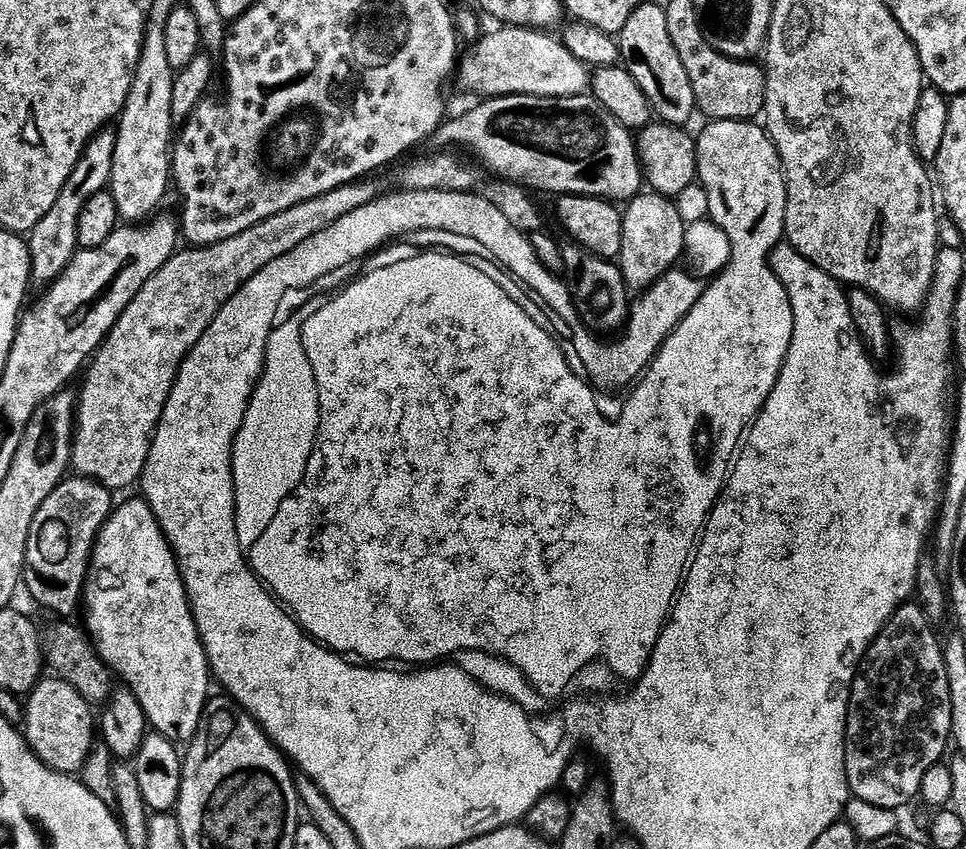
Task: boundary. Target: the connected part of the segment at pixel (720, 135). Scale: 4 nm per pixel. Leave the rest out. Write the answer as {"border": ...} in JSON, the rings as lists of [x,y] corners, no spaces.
{"border":[[[718,120],[707,126],[695,139],[696,171],[705,193],[711,188],[788,188],[776,144],[759,123]]]}

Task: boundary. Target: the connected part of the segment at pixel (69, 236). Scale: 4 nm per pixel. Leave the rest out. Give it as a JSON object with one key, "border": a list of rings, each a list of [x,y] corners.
{"border":[[[101,130],[92,137],[91,142],[84,147],[80,161],[76,163],[76,169],[70,174],[66,186],[62,186],[62,190],[58,194],[54,206],[46,214],[46,218],[42,218],[37,224],[31,225],[29,232],[32,233],[27,233],[26,243],[32,259],[31,283],[33,285],[47,286],[51,284],[53,280],[64,273],[66,266],[72,263],[72,258],[78,251],[76,234],[80,214],[86,206],[86,202],[90,202],[90,198],[94,198],[94,194],[105,191],[109,187],[115,145],[115,131]]]}

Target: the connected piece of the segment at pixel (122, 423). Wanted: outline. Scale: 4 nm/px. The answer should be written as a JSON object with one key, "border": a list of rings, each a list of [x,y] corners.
{"border":[[[283,217],[262,220],[262,222],[256,224],[256,226],[244,230],[242,234],[232,236],[232,238],[228,238],[224,241],[210,244],[209,246],[194,246],[192,250],[181,249],[172,256],[170,262],[166,262],[158,273],[152,275],[151,278],[143,284],[142,290],[136,293],[126,310],[119,316],[116,325],[108,331],[108,336],[105,337],[100,347],[96,349],[82,376],[84,385],[81,386],[80,392],[78,391],[78,407],[75,410],[76,427],[74,429],[74,443],[70,455],[71,467],[75,469],[75,471],[77,468],[77,470],[80,471],[77,473],[79,473],[81,477],[96,480],[109,490],[128,488],[131,484],[133,487],[133,485],[139,481],[140,476],[144,473],[144,463],[148,461],[149,444],[152,441],[153,433],[156,431],[161,414],[163,414],[164,404],[168,401],[168,396],[172,392],[172,385],[176,383],[176,375],[180,369],[180,362],[188,356],[188,353],[191,352],[194,345],[200,341],[202,334],[212,323],[213,318],[220,312],[221,306],[230,300],[233,294],[235,294],[245,282],[252,278],[258,270],[264,269],[270,262],[276,261],[282,255],[300,246],[304,237],[301,224],[298,222],[284,221],[286,220]]]}

